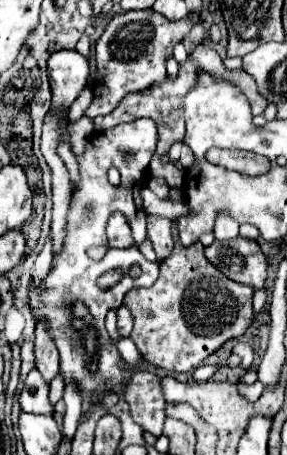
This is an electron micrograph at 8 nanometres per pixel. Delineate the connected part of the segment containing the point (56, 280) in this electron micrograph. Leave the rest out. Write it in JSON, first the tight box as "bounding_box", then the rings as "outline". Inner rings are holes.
{"bounding_box":[29,119,159,409],"outline":[[[135,119],[129,123],[121,123],[113,129],[95,133],[85,147],[85,153],[77,157],[81,183],[73,193],[69,213],[67,213],[67,237],[61,249],[61,255],[53,261],[53,267],[45,279],[47,293],[37,293],[33,287],[29,289],[29,303],[35,309],[35,319],[45,317],[51,327],[51,335],[57,343],[61,353],[61,375],[65,381],[75,379],[81,389],[89,391],[85,397],[85,409],[89,403],[97,403],[101,395],[109,389],[109,385],[117,387],[125,383],[129,371],[115,349],[107,329],[105,329],[105,315],[109,309],[117,309],[123,303],[123,295],[135,287],[151,287],[159,275],[159,263],[149,261],[139,251],[139,245],[145,241],[145,209],[139,195],[139,187],[147,181],[147,167],[155,153],[157,145],[157,125],[151,119]],[[117,167],[121,173],[119,185],[111,185],[107,179],[107,171]],[[113,211],[121,211],[131,227],[135,243],[127,249],[107,249],[101,261],[93,261],[87,255],[89,247],[107,245],[107,219]],[[139,267],[139,275],[131,277],[129,271]],[[119,269],[121,279],[117,285],[109,289],[101,289],[97,279],[107,273]],[[75,305],[83,305],[89,315],[75,315]]]}

